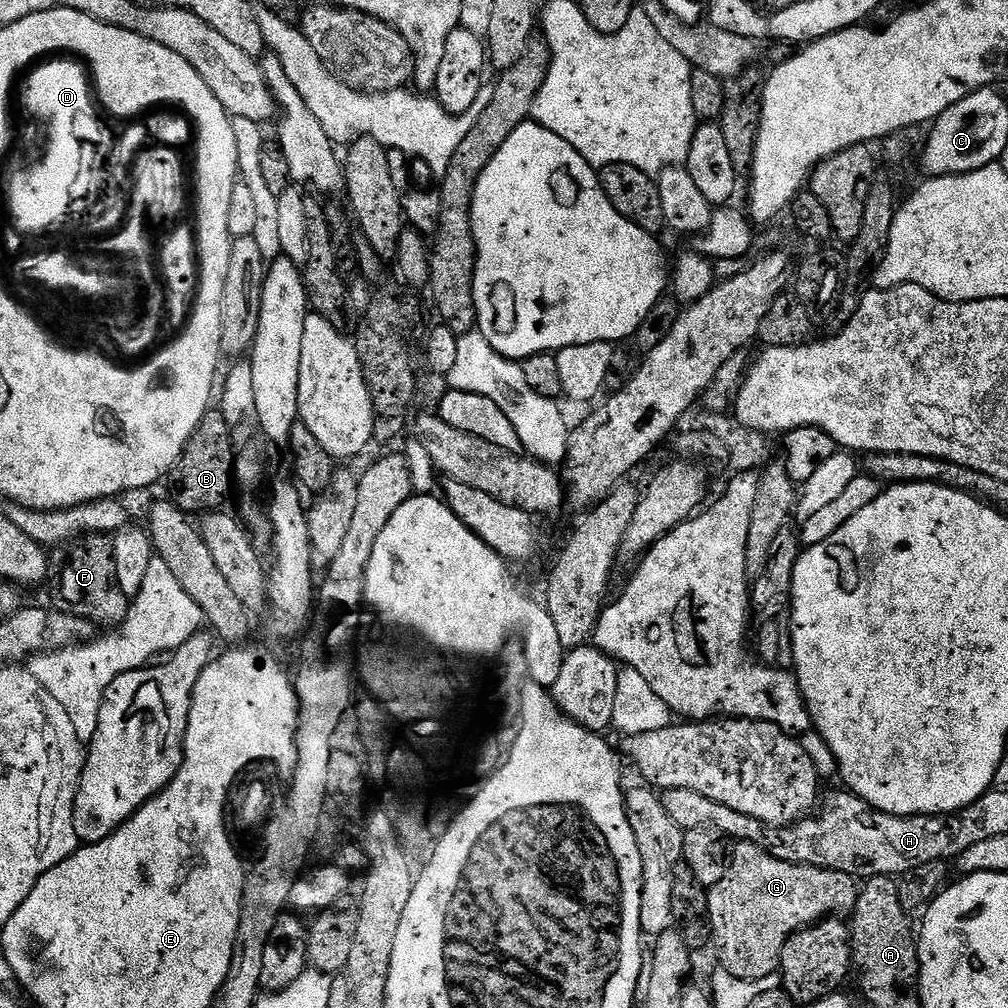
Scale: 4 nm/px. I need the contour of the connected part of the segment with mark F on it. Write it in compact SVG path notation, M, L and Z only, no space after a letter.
M111 535L89 536L53 551L50 556L50 585L55 611L88 620L93 626L112 630L128 617L130 598L118 586L118 566L114 566Z

